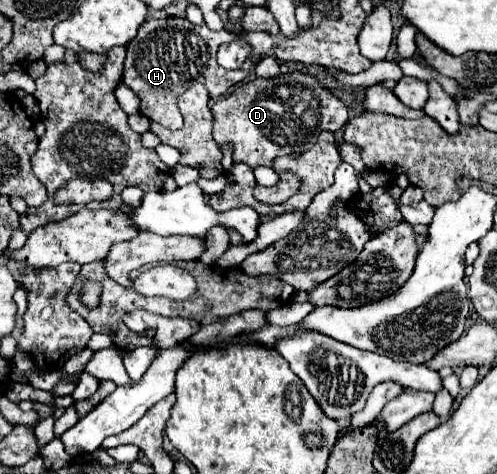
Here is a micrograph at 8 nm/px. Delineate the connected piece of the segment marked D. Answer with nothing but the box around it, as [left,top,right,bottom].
[212,71,348,167]

